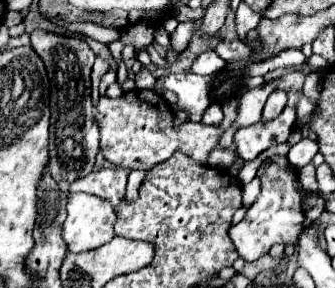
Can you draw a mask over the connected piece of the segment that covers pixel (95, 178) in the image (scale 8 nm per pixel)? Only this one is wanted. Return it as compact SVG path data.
M101 169L73 181L69 187L69 193L83 191L83 193L107 199L111 205L117 205L117 201L121 201L121 197L125 195L125 185L127 185L125 169Z

